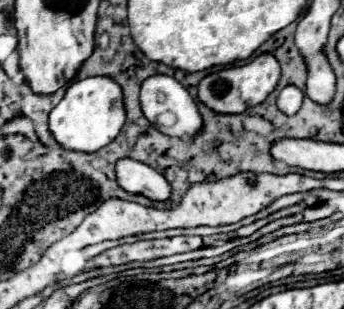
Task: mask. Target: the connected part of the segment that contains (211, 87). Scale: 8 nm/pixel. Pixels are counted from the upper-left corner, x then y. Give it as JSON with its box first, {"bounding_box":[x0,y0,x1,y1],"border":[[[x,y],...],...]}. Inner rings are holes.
{"bounding_box":[199,52,281,114],"border":[[[265,52],[265,54],[259,54],[257,58],[253,58],[245,66],[231,66],[231,68],[207,74],[199,82],[199,100],[215,112],[241,114],[247,108],[261,104],[275,90],[279,76],[281,76],[281,66],[279,66],[277,58],[269,52]]]}

